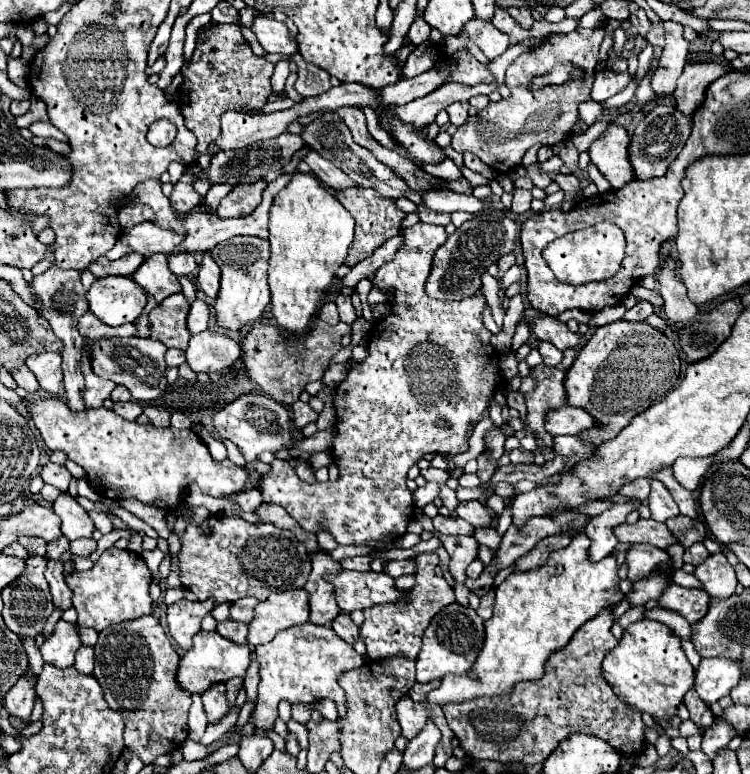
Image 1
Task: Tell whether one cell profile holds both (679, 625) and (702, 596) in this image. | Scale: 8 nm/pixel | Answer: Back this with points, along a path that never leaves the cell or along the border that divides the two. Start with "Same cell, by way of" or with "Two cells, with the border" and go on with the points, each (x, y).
Two cells, with the border (659, 605), (664, 606), (664, 609), (671, 609), (676, 613), (680, 613), (693, 626)

